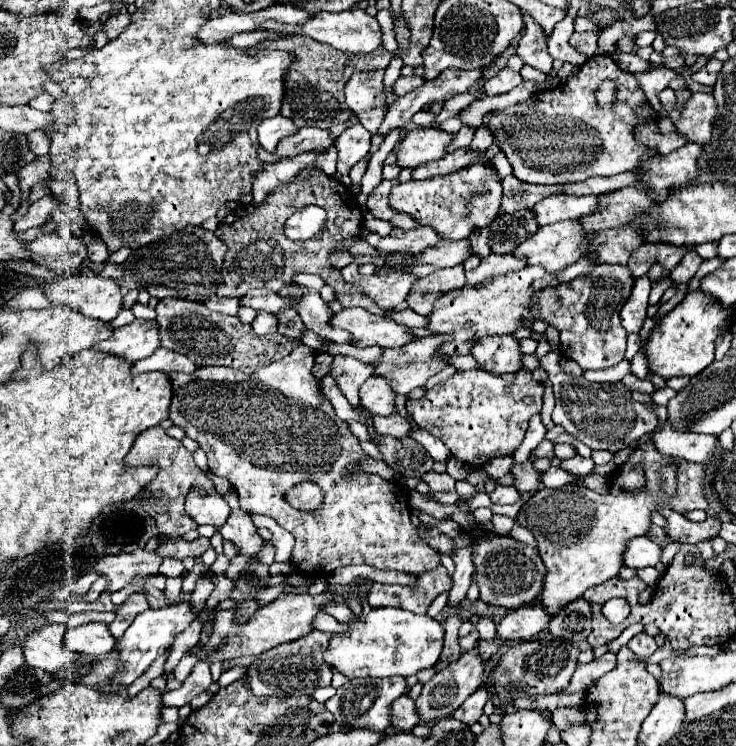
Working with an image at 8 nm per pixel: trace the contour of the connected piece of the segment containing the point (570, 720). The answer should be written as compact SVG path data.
M556 708L554 710L554 724L558 730L566 730L568 726L582 726L582 708Z

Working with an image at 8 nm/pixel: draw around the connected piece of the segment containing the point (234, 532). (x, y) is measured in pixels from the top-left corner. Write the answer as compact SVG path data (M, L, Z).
M232 510L226 524L220 528L220 534L224 540L236 544L244 556L254 556L264 546L264 540L258 536L250 514L244 510Z

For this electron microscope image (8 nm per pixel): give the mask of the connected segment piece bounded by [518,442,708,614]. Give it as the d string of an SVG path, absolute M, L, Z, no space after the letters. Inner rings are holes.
M644 442L626 464L618 468L618 476L612 476L612 486L606 496L592 496L586 486L574 488L570 484L560 490L538 490L520 510L518 522L532 530L538 546L540 558L546 566L546 578L542 592L532 600L540 604L548 614L556 614L568 602L578 600L588 588L600 586L602 582L614 578L622 566L622 550L626 542L634 536L646 534L650 526L650 514L662 502L670 502L680 514L694 508L708 508L704 498L704 468L702 464L692 464L686 460L678 462L678 498L666 498L658 490L658 470L662 462L672 458L662 458L652 446ZM620 490L630 494L620 494Z

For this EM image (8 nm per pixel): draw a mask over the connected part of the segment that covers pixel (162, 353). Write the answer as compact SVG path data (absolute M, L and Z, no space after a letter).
M158 348L158 350L154 350L152 356L134 362L132 370L134 370L134 374L152 372L152 370L166 372L166 374L170 374L170 372L190 372L192 374L196 370L196 366L188 358L182 358L182 354L172 354L164 348Z

